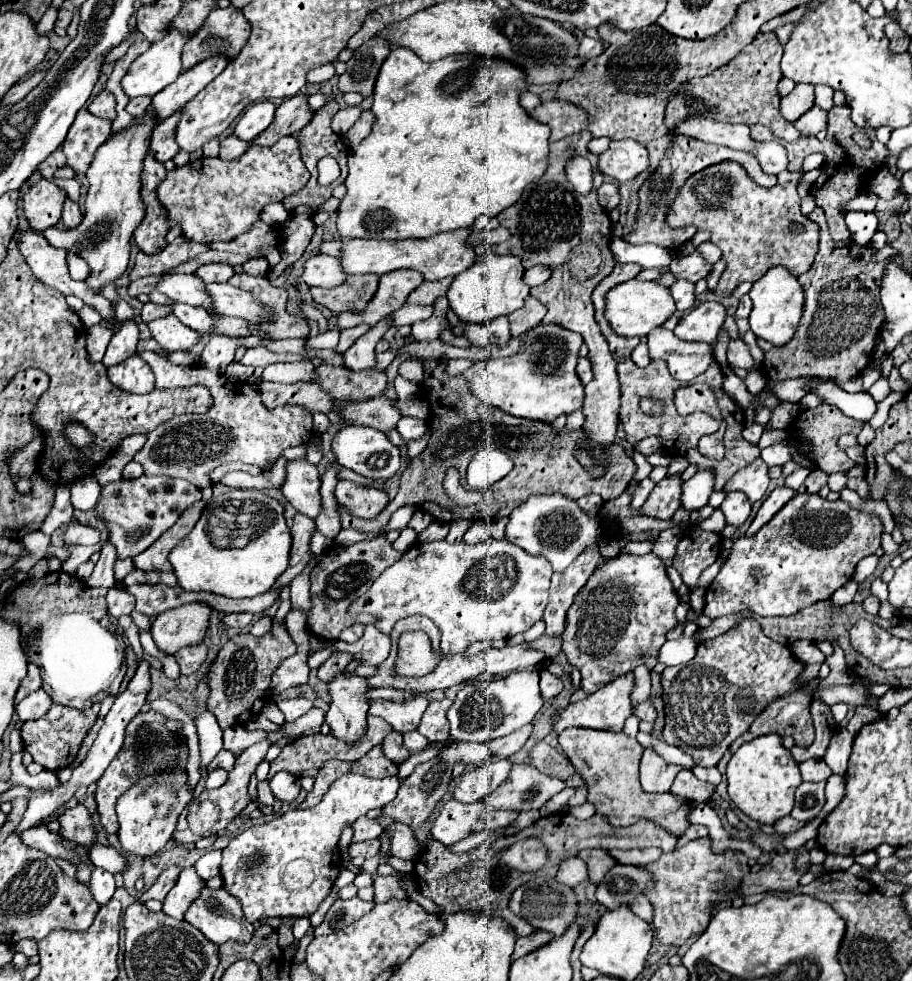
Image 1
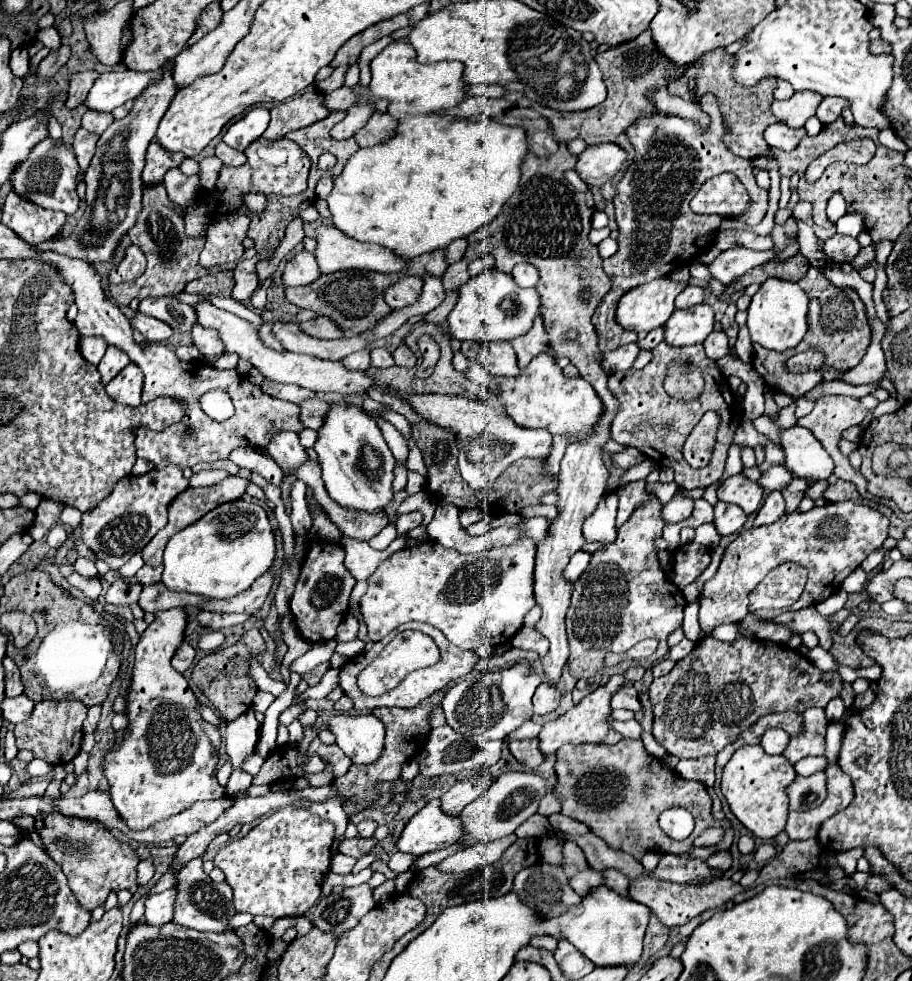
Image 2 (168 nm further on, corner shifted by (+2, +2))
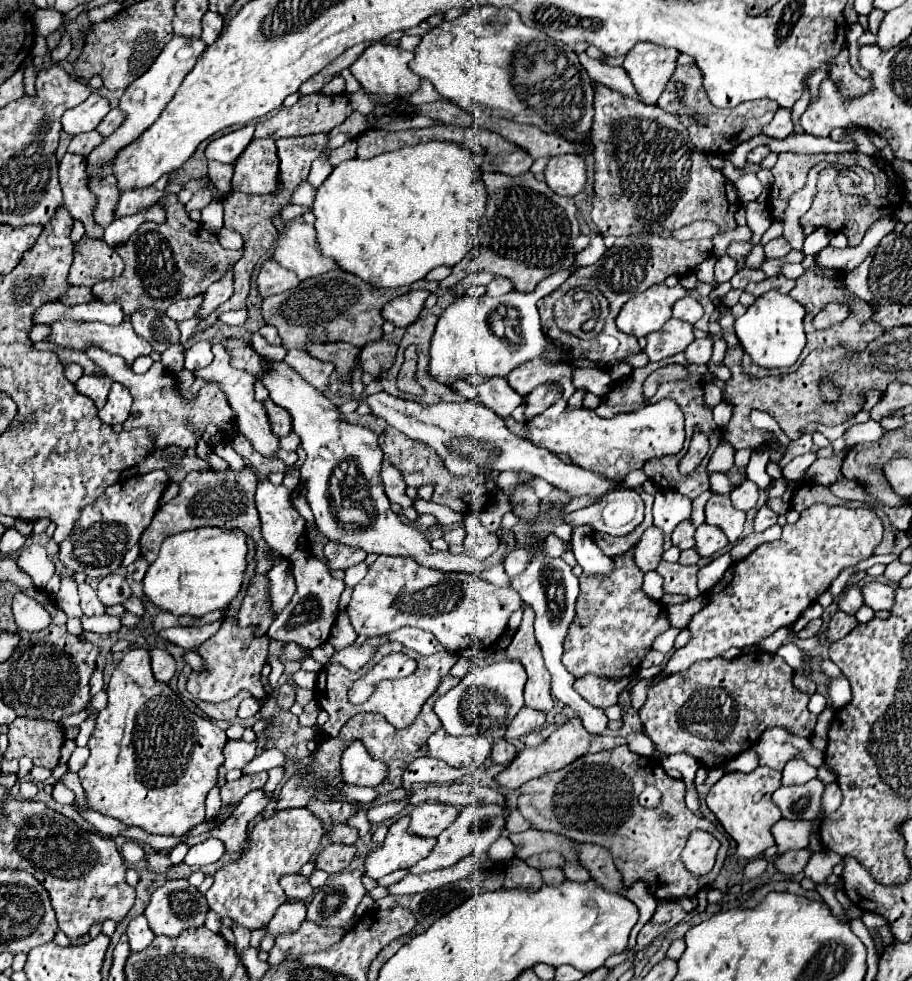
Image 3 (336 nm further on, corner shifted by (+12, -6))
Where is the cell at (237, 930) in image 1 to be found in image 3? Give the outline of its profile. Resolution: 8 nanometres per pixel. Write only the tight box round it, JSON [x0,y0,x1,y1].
[143,878,209,936]

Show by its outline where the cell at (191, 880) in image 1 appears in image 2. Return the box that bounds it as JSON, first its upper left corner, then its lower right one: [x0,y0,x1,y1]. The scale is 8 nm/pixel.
[143,888,175,926]

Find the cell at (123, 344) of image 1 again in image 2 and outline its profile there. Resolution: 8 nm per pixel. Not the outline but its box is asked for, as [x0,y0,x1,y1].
[97,348,129,384]

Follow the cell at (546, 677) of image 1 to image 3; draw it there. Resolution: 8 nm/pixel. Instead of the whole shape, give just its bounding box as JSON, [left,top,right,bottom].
[505,706,545,740]

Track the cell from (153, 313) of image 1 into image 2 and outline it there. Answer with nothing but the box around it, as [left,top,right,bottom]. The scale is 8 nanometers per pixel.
[139,298,197,334]

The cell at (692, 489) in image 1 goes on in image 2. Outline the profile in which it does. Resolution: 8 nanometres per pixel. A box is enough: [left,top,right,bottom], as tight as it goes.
[661,496,693,524]

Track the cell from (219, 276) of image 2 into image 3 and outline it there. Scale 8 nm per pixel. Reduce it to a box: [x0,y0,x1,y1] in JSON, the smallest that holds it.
[167,294,203,322]

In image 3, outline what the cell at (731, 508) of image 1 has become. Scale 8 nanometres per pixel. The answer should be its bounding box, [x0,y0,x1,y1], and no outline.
[695,522,729,558]

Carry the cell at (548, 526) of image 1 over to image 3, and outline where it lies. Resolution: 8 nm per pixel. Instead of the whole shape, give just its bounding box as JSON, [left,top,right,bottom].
[463,513,497,560]

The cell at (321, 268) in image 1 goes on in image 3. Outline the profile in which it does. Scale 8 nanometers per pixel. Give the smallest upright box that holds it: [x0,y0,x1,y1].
[257,260,299,298]

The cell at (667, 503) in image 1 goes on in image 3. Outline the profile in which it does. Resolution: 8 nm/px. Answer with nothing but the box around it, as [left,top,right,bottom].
[563,548,669,678]

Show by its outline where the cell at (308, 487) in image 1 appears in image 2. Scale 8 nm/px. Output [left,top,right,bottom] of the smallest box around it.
[267,430,307,474]

